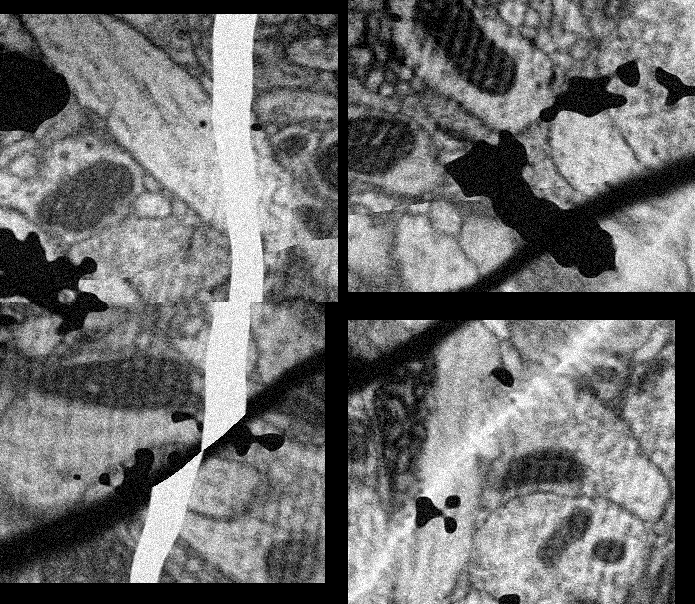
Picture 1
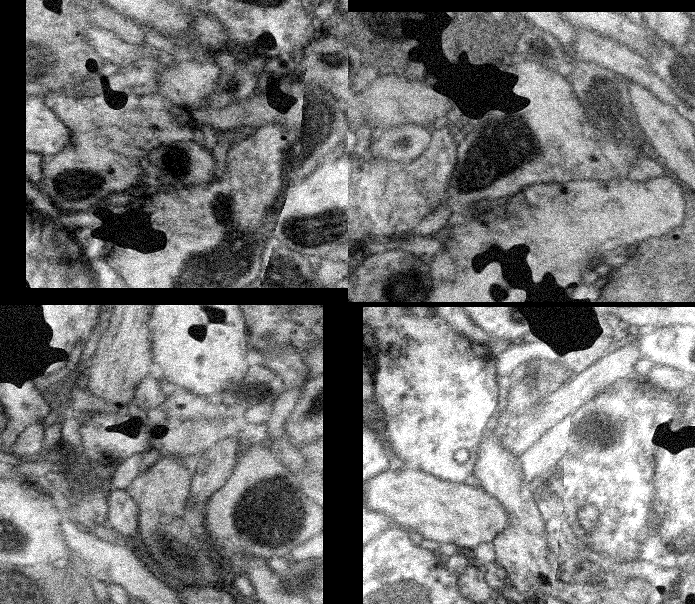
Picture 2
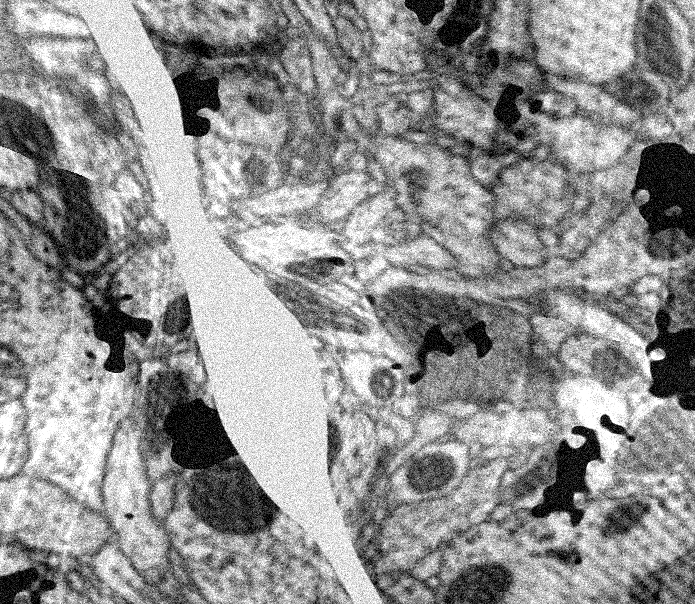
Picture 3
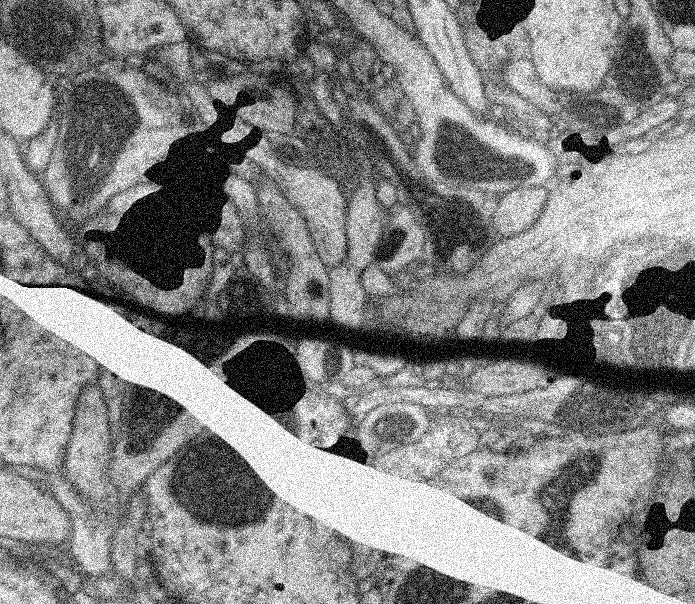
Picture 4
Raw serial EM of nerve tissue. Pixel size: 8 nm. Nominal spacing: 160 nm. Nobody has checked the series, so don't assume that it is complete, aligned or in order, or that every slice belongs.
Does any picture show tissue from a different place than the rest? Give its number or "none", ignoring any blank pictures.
none

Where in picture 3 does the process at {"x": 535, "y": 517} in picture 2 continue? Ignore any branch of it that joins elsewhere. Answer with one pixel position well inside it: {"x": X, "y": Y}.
{"x": 127, "y": 491}

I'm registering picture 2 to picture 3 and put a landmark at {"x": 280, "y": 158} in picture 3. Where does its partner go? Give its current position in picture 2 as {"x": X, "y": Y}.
{"x": 330, "y": 108}

